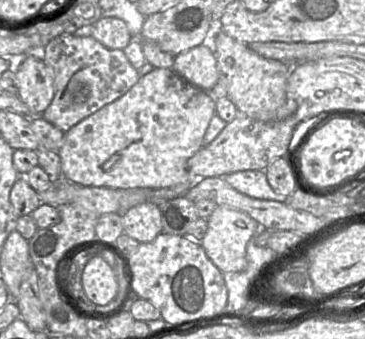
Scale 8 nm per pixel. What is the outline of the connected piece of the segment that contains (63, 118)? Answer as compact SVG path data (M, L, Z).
M62 34L45 42L39 53L53 74L54 97L41 115L62 132L124 95L139 80L121 49L108 49L92 36Z

